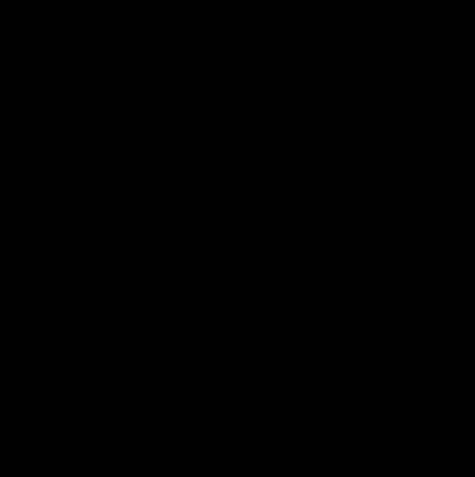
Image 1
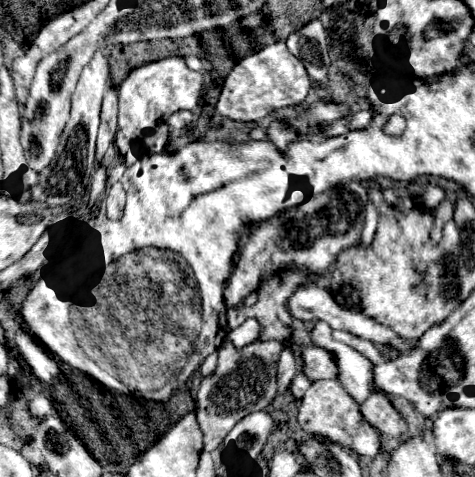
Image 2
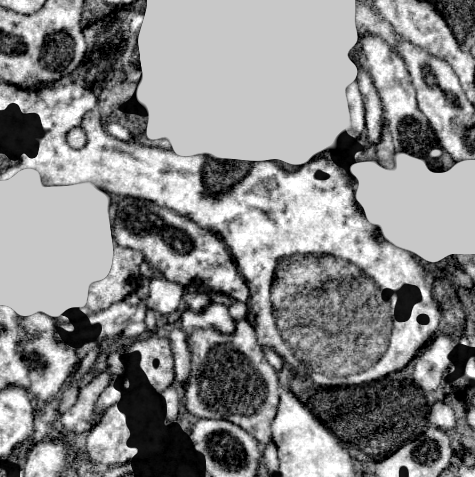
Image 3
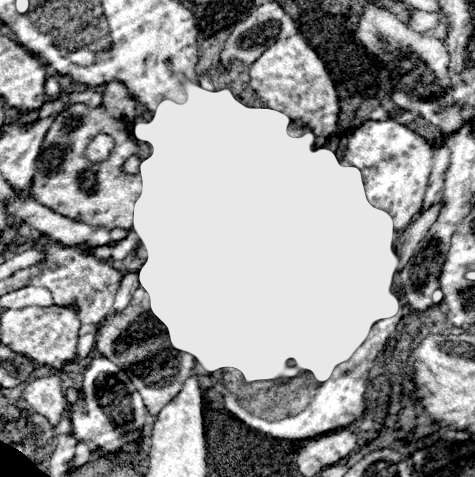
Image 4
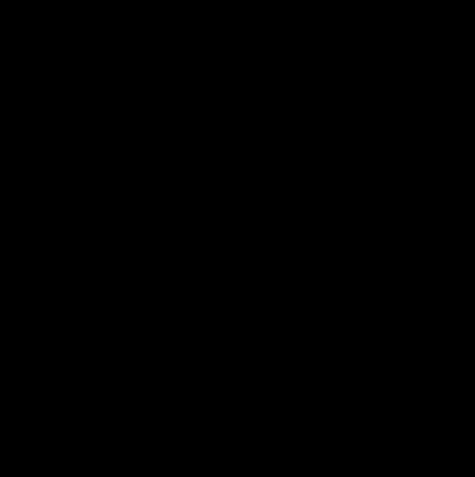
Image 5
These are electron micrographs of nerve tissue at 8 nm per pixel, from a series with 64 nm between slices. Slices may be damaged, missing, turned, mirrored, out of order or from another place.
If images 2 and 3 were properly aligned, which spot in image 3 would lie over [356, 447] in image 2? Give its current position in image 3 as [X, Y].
[110, 454]

